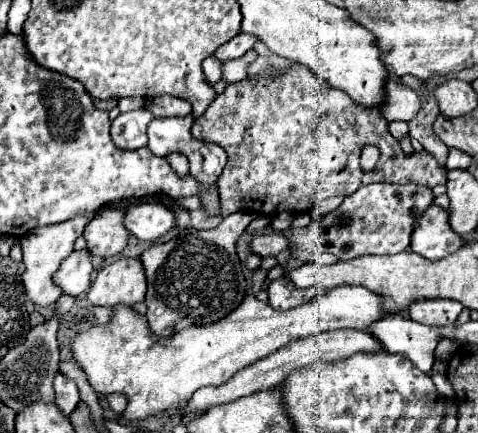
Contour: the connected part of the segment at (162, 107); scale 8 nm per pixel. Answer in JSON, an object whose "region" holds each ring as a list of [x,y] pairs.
{"region":[[[175,97],[149,99],[145,107],[157,117],[185,117],[191,113],[191,105],[187,101],[175,99]]]}

